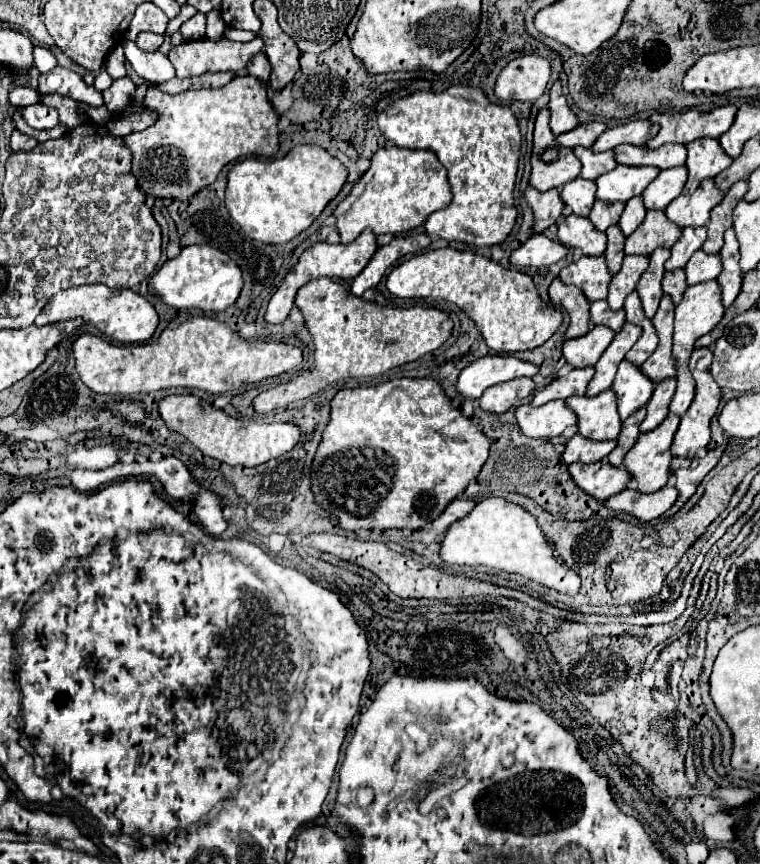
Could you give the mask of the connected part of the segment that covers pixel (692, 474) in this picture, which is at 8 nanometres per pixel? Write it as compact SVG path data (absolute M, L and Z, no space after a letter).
M715 447L715 449L707 451L705 457L695 459L689 469L677 469L677 471L673 473L673 475L677 477L675 487L679 489L679 497L677 497L677 501L673 503L673 507L671 507L667 513L663 513L661 519L667 519L667 517L675 515L675 513L689 501L689 497L697 491L697 485L703 481L703 477L719 463L721 455L723 455L723 447Z

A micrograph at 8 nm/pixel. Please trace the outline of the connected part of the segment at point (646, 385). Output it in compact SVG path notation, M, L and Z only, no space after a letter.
M621 361L617 377L613 381L613 391L617 393L617 405L619 405L621 419L641 409L649 401L653 389L655 389L653 381L641 371L639 365Z

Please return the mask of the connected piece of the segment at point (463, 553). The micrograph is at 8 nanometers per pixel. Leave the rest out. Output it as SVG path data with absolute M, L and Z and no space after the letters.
M501 497L483 499L467 517L453 523L441 541L441 557L451 565L485 565L507 573L519 573L565 595L577 595L581 587L581 577L553 555L535 517L521 505Z

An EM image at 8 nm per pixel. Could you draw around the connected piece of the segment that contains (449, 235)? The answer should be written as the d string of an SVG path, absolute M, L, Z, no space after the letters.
M453 85L441 93L417 91L389 105L379 115L379 129L385 135L385 139L397 147L431 149L449 171L453 205L429 215L425 223L429 235L439 235L447 241L463 241L475 247L491 247L507 239L517 221L513 189L517 177L517 163L521 155L519 123L509 105L495 105L485 97L483 89L469 85Z

